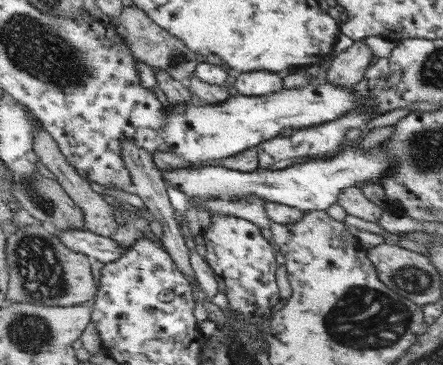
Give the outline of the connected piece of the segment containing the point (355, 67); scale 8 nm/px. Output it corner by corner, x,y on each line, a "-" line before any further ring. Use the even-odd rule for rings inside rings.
368,40
356,41
330,62
326,80
336,86
355,86
364,80
370,65
376,60

